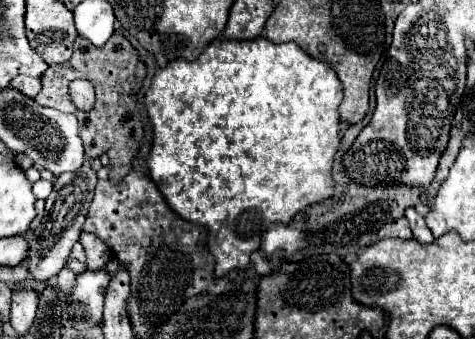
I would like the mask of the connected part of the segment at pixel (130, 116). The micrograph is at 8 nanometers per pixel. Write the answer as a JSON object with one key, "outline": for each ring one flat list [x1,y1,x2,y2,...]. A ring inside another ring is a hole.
{"outline":[[113,34,103,48,91,46,91,42,87,42,87,38,79,36,75,40,71,60,57,64,57,66,49,66,47,72,41,76,43,88,35,100,41,106,49,106,49,108,57,108,61,112,77,114,79,136,83,140,85,156,99,158,101,154,109,154,109,160,111,160,109,180,111,180,111,184,123,182,123,178,133,168,133,158,137,156,139,146,143,144,145,130,141,124,141,112,137,108,137,94,141,92,145,76,147,76,145,64,139,60,133,44,121,34],[77,78,89,80,95,88,97,102,95,102,95,108,91,112,77,110,73,106,73,102,69,100,69,94,67,94,69,84]]}

